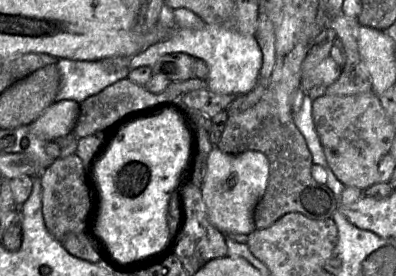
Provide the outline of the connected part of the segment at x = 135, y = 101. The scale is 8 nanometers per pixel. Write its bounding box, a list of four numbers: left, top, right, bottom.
[54,77,207,149]

